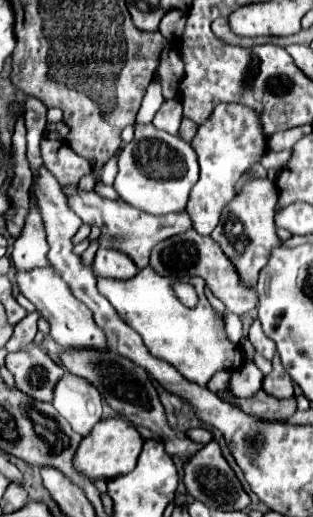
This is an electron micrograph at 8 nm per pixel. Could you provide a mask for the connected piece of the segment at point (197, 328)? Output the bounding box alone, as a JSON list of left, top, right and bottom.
[98,266,238,386]

